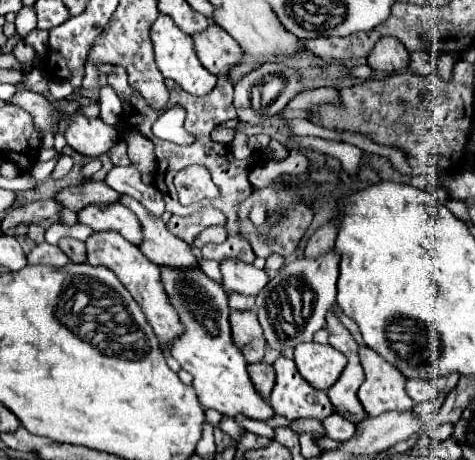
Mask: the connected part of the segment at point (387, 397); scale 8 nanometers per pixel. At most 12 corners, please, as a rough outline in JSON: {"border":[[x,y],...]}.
{"border":[[360,347],[358,399],[376,417],[410,411],[406,377]]}

